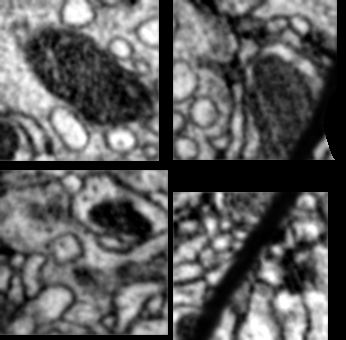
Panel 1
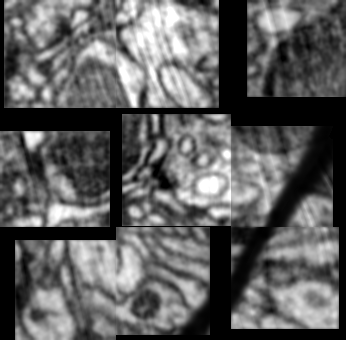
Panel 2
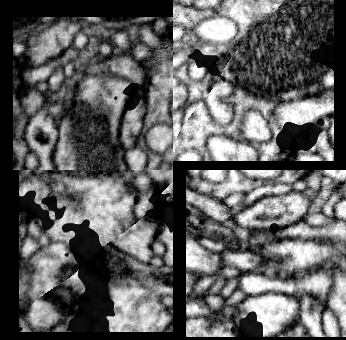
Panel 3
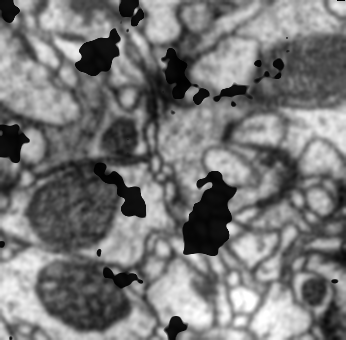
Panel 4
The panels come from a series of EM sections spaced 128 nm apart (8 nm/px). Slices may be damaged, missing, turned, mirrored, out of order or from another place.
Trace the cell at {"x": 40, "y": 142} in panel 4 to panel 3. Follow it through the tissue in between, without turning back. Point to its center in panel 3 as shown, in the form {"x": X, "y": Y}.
{"x": 95, "y": 216}

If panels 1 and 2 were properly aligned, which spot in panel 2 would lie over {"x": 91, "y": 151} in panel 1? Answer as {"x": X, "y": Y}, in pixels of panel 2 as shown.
{"x": 274, "y": 180}

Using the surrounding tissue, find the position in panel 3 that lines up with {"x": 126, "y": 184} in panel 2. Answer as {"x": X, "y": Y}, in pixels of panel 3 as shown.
{"x": 113, "y": 187}

